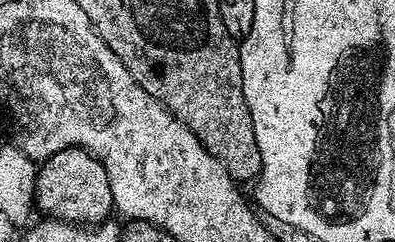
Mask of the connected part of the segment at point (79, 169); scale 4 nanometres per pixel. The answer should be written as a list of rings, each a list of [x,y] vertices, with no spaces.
[[[65,149],[47,157],[37,166],[34,179],[34,205],[42,208],[47,218],[56,221],[70,221],[73,225],[96,225],[115,212],[112,199],[112,183],[108,183],[108,171],[86,149]]]

